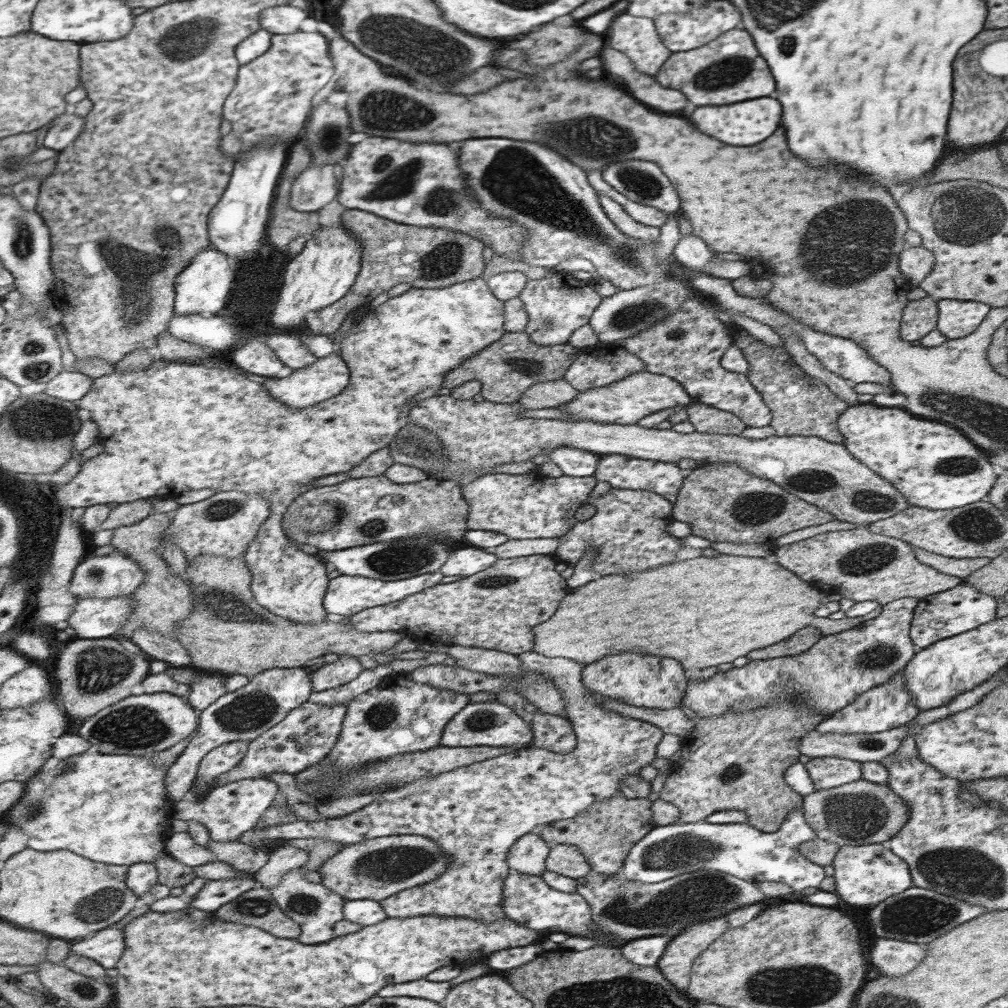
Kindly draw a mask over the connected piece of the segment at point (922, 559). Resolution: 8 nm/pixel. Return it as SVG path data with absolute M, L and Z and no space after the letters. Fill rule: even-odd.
M912 546L912 550L914 551L915 558L918 559L920 563L926 563L927 566L932 566L935 570L938 570L943 574L956 576L961 580L967 578L977 569L988 565L992 559L985 557L960 559L947 558L939 556L938 554L933 554L932 552L927 552L926 550L921 550L915 546Z

